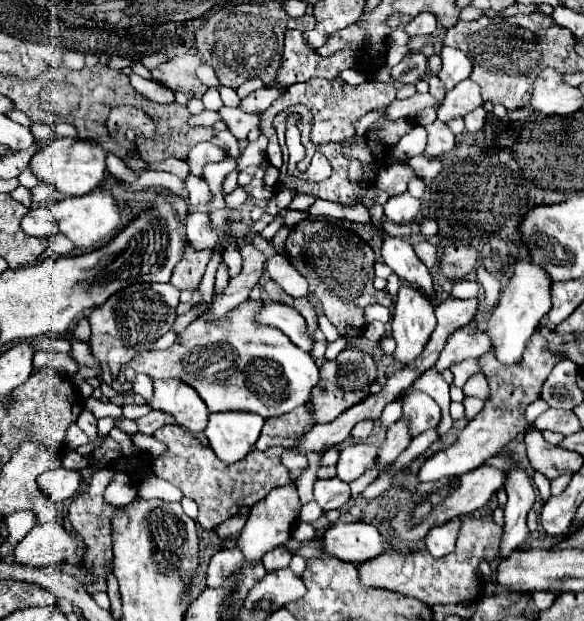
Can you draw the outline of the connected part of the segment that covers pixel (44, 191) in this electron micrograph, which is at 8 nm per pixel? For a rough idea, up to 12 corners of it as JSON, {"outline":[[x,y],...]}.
{"outline":[[38,184],[32,190],[34,204],[48,200],[52,188]]}

